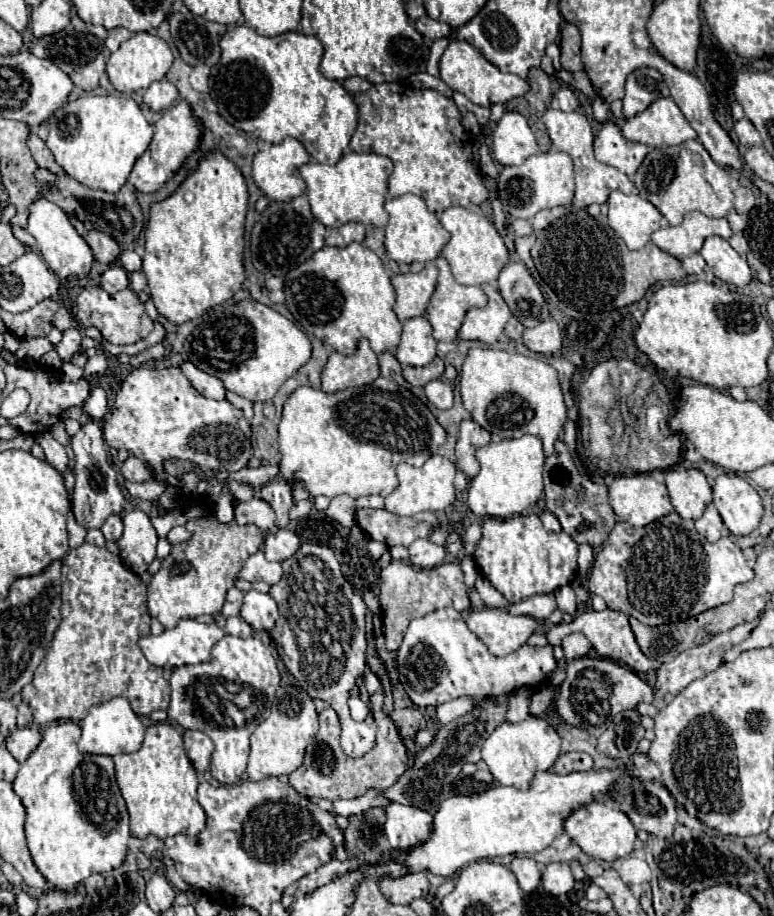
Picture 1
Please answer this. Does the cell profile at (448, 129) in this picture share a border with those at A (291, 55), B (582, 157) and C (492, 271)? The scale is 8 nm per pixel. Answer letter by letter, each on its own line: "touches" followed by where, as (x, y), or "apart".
A: touches (357, 121)
B: apart
C: touches (459, 205)

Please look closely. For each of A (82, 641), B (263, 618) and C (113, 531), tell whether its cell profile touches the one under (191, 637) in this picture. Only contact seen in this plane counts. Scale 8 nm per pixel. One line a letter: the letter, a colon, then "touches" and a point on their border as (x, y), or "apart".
A: touches (143, 652)
B: apart
C: apart

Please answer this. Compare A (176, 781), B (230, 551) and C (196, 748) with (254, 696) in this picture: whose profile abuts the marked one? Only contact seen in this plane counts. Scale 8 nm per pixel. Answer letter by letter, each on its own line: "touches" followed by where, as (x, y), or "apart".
A: touches (175, 724)
B: apart
C: touches (211, 741)

